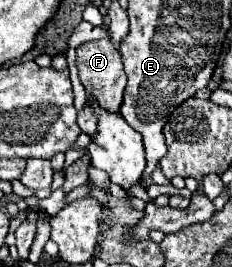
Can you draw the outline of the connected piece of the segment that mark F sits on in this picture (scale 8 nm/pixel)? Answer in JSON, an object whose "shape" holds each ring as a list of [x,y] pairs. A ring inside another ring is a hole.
{"shape":[[[94,40],[78,46],[76,54],[78,74],[86,92],[94,96],[102,108],[118,112],[126,86],[120,52],[110,40]]]}

